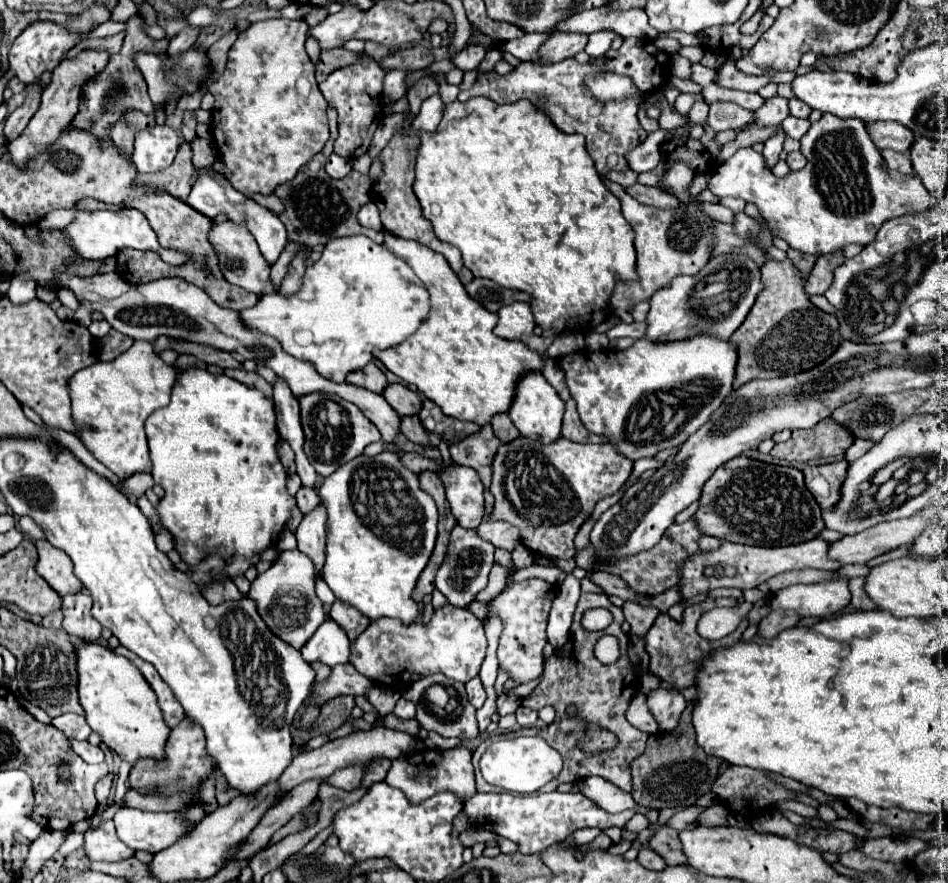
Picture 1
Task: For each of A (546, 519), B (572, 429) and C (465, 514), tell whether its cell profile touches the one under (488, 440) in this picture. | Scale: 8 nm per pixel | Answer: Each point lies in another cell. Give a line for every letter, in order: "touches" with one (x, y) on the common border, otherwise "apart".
A: touches (491, 463)
B: apart
C: touches (475, 470)

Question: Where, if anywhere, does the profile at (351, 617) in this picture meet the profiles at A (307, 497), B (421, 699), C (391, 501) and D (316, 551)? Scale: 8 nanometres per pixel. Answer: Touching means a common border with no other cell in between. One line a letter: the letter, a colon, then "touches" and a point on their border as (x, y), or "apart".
A: apart
B: apart
C: touches (355, 608)
D: apart

